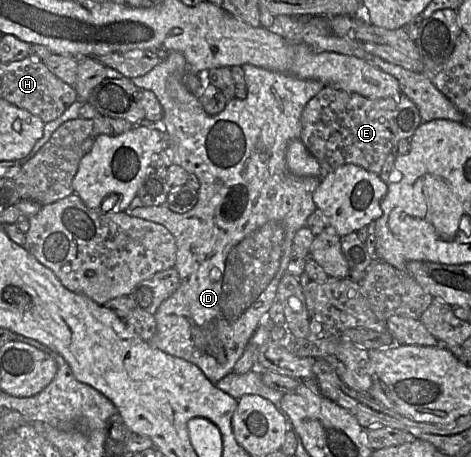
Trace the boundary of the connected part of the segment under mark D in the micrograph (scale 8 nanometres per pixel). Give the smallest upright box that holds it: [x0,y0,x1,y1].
[125,52,324,431]

